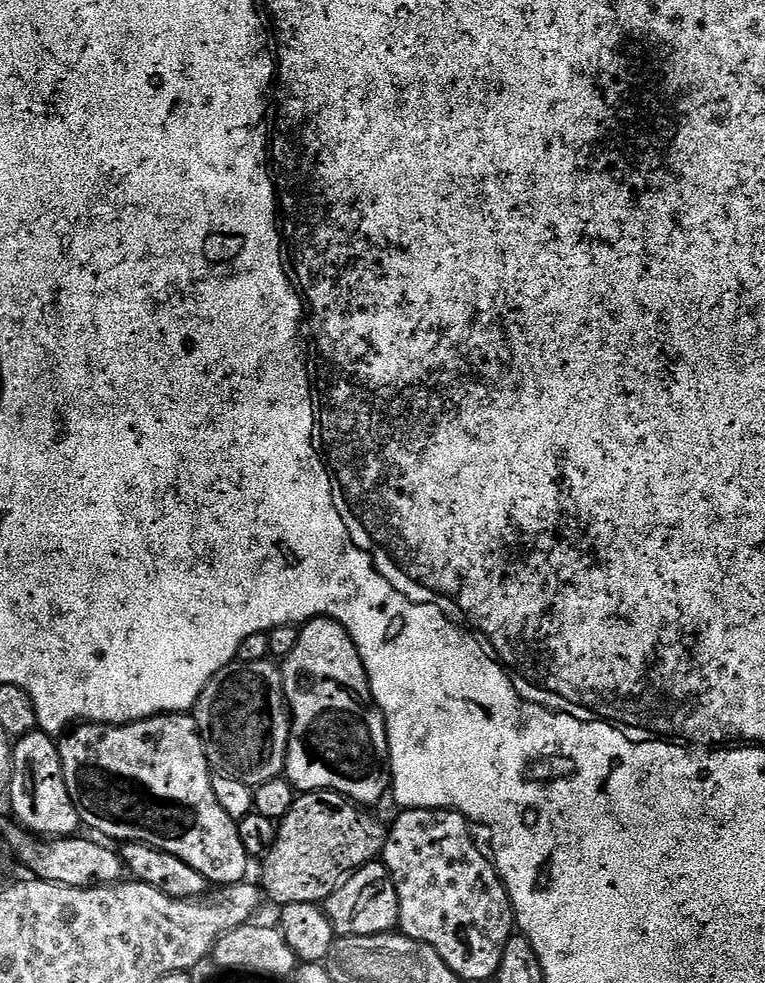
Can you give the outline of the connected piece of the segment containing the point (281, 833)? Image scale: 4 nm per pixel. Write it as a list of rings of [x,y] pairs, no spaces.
[[[317,790],[297,795],[294,806],[278,821],[276,841],[263,857],[264,880],[262,892],[276,903],[276,906],[306,902],[323,905],[330,894],[344,883],[345,879],[362,866],[373,863],[383,853],[384,843],[388,837],[388,828],[380,820],[371,816],[371,811],[355,804],[347,796],[339,796],[337,792]]]

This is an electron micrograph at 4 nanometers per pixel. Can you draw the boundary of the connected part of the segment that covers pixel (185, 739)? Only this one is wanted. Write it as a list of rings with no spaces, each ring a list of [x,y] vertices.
[[[170,712],[166,716],[151,716],[148,720],[119,726],[81,723],[58,745],[65,782],[85,829],[93,828],[101,832],[96,833],[101,837],[109,836],[104,837],[109,841],[135,842],[161,848],[166,854],[174,854],[174,858],[182,858],[186,866],[198,870],[198,874],[205,876],[212,886],[242,884],[249,879],[250,857],[242,846],[237,821],[222,810],[218,798],[214,796],[214,769],[208,763],[195,715]]]

